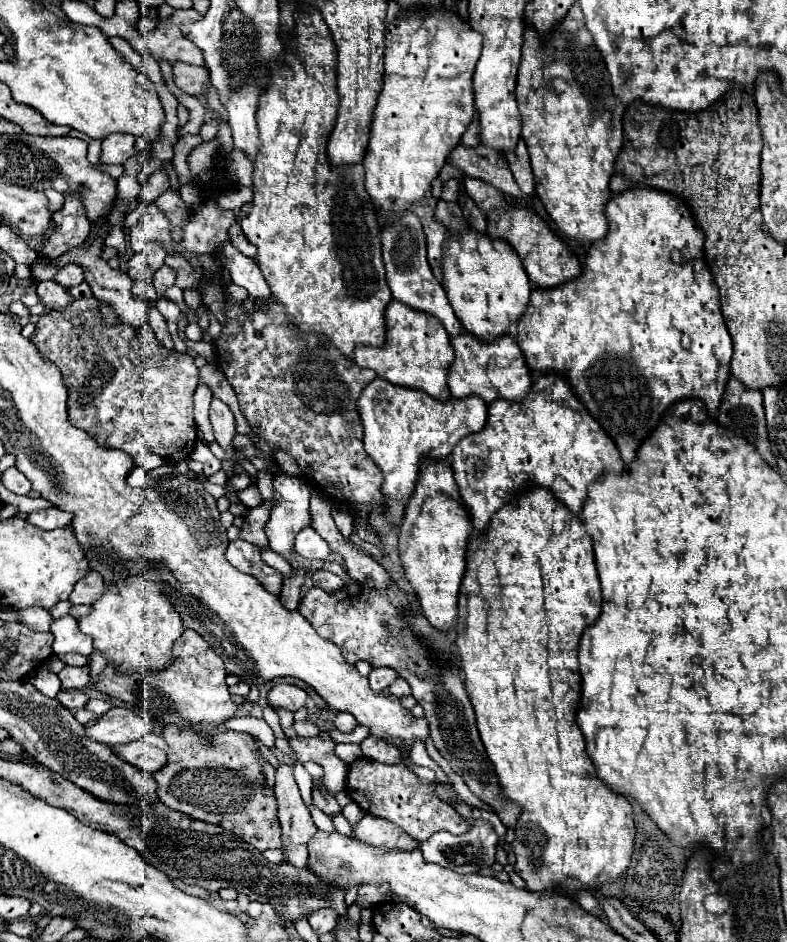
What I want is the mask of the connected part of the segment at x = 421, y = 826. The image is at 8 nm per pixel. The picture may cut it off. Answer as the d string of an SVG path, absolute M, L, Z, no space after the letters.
M358 758L348 770L348 794L364 812L396 822L418 840L432 836L438 830L446 830L450 834L464 834L470 830L468 822L454 808L450 808L448 802L438 798L434 786L410 772L406 764L386 766L370 758Z

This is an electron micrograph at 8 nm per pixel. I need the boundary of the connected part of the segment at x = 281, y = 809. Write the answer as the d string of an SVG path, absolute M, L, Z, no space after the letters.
M280 764L276 772L274 794L278 800L278 818L282 824L284 846L306 844L310 836L316 834L316 826L312 822L308 808L300 798L300 790L294 782L292 768L286 764Z

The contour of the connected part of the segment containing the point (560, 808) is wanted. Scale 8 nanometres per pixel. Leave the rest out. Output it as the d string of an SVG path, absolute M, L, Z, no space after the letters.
M528 486L526 492L518 494L514 500L510 500L506 506L502 506L498 512L492 514L490 524L488 524L488 528L486 528L484 534L472 534L472 536L470 536L468 546L466 546L466 572L464 572L462 586L460 586L460 594L458 594L458 620L456 620L458 638L456 638L456 646L458 646L458 650L460 650L460 666L462 666L462 670L464 670L466 692L468 692L468 696L470 696L470 702L472 702L474 712L476 712L478 732L480 732L480 738L482 738L482 742L484 742L484 748L486 748L486 752L488 752L488 758L490 758L490 762L494 764L494 770L496 770L496 774L498 774L498 780L500 780L500 786L502 786L502 796L506 796L506 798L510 798L510 800L516 800L516 802L524 808L524 812L522 812L522 816L520 816L520 820L518 820L518 826L516 826L516 830L514 830L516 840L512 842L512 846L514 846L514 854L516 854L516 874L526 882L526 886L528 886L530 890L558 890L560 886L562 886L562 888L570 888L570 890L596 890L596 888L600 888L604 882L614 880L614 878L618 878L620 874L624 874L626 866L630 864L630 854L634 852L632 804L630 804L630 800L628 800L624 794L616 794L614 790L610 790L610 788L596 776L596 768L594 768L590 756L586 754L584 736L582 736L582 732L580 732L580 728L578 728L578 724L576 724L576 714L578 714L580 698L582 698L582 678L580 678L580 668L578 668L578 646L580 646L580 638L582 638L584 630L598 620L598 616L600 616L600 606L602 606L600 580L598 580L598 574L596 574L596 562L594 562L594 554L592 554L592 538L590 538L590 534L586 532L584 522L582 522L578 516L570 514L570 510L568 510L560 500L556 500L556 496L554 496L548 488L544 488L544 486Z

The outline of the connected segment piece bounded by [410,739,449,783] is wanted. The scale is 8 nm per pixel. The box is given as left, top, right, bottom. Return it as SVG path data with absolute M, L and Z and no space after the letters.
M416 739L414 743L410 758L415 765L424 765L425 767L432 769L435 772L436 778L439 782L448 782L448 776L445 774L442 768L429 757L424 743L419 739Z

